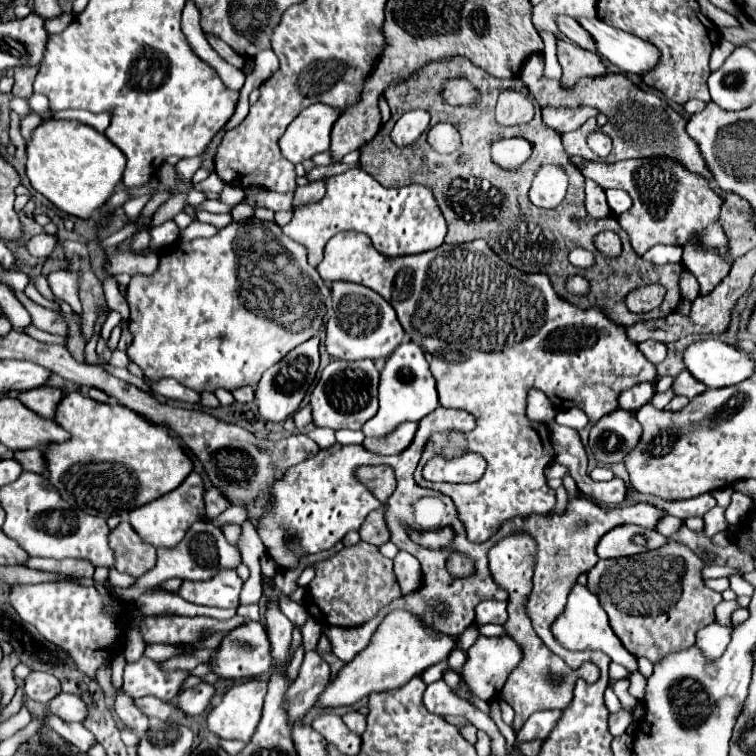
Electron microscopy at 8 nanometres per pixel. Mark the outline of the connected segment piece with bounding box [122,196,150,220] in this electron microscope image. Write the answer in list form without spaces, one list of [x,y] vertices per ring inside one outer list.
[[[138,196],[138,198],[132,198],[130,202],[126,202],[122,208],[126,210],[126,214],[128,214],[128,218],[130,220],[134,220],[140,212],[142,212],[142,208],[146,206],[146,202],[150,200],[150,196]]]

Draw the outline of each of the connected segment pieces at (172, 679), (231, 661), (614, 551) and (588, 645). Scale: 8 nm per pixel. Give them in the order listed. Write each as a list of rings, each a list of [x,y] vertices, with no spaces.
[[[142,656],[136,662],[126,662],[124,666],[124,692],[132,698],[142,698],[142,696],[156,696],[160,700],[174,700],[178,696],[178,692],[182,690],[186,678],[190,676],[190,672],[186,670],[174,670],[174,672],[166,672],[160,668],[160,662]]]
[[[250,622],[228,632],[216,650],[214,672],[226,680],[258,678],[272,668],[270,640],[260,622]]]
[[[622,524],[612,528],[602,536],[598,542],[598,558],[620,558],[620,556],[634,556],[640,552],[648,552],[666,544],[666,538],[658,532],[640,528],[636,524]]]
[[[576,584],[568,596],[568,604],[566,610],[562,612],[562,616],[558,618],[558,622],[552,624],[552,632],[554,638],[568,650],[600,650],[604,654],[608,654],[612,658],[612,662],[622,664],[624,668],[628,668],[628,672],[636,672],[638,664],[636,664],[636,656],[630,654],[622,642],[618,640],[618,636],[614,636],[614,630],[608,624],[608,616],[604,612],[604,608],[600,606],[598,598],[588,592],[586,586]]]

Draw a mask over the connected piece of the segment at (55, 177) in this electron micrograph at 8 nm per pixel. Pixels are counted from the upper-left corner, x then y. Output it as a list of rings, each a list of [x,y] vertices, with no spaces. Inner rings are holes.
[[[44,120],[26,146],[26,176],[36,192],[48,198],[66,214],[90,218],[114,192],[122,180],[126,158],[124,154],[92,126],[74,120]]]

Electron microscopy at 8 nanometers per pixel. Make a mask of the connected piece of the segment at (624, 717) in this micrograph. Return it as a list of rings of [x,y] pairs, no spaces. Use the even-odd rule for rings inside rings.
[[[620,710],[620,712],[616,712],[616,714],[610,714],[610,718],[608,718],[608,730],[610,730],[610,734],[612,736],[622,736],[624,732],[626,732],[626,728],[628,728],[628,712],[624,712],[624,710]]]

